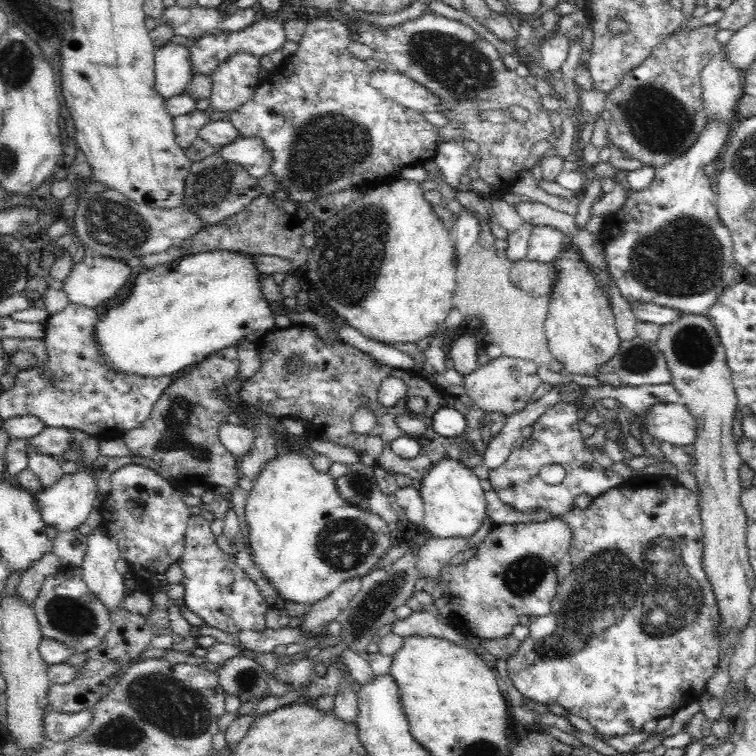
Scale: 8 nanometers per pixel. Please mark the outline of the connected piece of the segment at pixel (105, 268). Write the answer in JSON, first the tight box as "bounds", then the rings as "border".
{"bounds":[63,253,132,309],"border":[[[88,253],[63,281],[69,303],[96,309],[115,298],[132,274],[126,263]]]}

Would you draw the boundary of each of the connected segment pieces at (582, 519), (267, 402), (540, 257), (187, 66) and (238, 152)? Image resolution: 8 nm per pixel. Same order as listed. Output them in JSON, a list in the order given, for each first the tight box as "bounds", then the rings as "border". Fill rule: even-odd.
[{"bounds":[485,472,720,737],"border":[[[640,472],[628,480],[623,480],[616,488],[609,488],[604,494],[592,498],[586,508],[580,508],[572,502],[570,510],[566,510],[558,516],[549,514],[547,510],[518,512],[515,508],[506,506],[493,489],[485,491],[485,499],[487,500],[487,516],[492,519],[495,526],[544,522],[556,518],[564,521],[572,534],[572,541],[568,550],[572,568],[562,581],[557,583],[556,594],[550,600],[550,612],[544,616],[536,617],[532,614],[528,616],[528,620],[530,620],[528,637],[520,640],[516,652],[507,658],[508,674],[510,674],[510,678],[512,678],[512,682],[520,694],[525,698],[532,698],[540,704],[547,704],[548,706],[558,704],[558,706],[566,708],[571,714],[586,718],[600,734],[614,737],[638,733],[643,730],[643,725],[648,720],[674,716],[676,710],[686,708],[692,702],[699,702],[700,697],[706,695],[707,682],[719,663],[718,642],[720,640],[718,640],[718,633],[714,629],[715,622],[720,620],[720,615],[717,615],[713,586],[702,568],[703,533],[696,493],[691,492],[684,485],[676,482],[674,478],[669,478],[664,474],[649,475]]]},{"bounds":[238,325,507,480],"border":[[[304,325],[292,326],[290,329],[275,327],[266,336],[260,338],[256,345],[259,350],[261,365],[254,376],[244,381],[238,392],[242,401],[254,406],[254,408],[261,406],[269,416],[282,418],[300,416],[307,424],[307,436],[309,438],[329,440],[334,444],[349,446],[360,453],[364,452],[368,437],[380,436],[383,440],[384,452],[377,459],[376,464],[393,475],[405,474],[410,478],[421,480],[434,462],[438,462],[440,458],[446,458],[446,456],[458,460],[472,469],[479,464],[482,465],[482,448],[502,430],[507,419],[505,415],[498,412],[486,412],[475,405],[464,405],[458,397],[451,396],[446,390],[437,391],[426,380],[421,380],[414,370],[400,370],[380,364],[374,357],[346,344],[342,339],[324,341],[322,337],[317,336]],[[288,354],[297,354],[303,358],[305,369],[301,373],[290,373],[284,367],[284,358]],[[389,376],[401,378],[407,387],[405,398],[393,407],[382,406],[378,401],[378,390],[385,378]],[[412,398],[422,398],[426,402],[426,408],[419,416],[428,426],[428,430],[433,427],[433,414],[438,412],[440,408],[450,407],[461,412],[466,419],[466,428],[462,437],[443,440],[437,436],[438,440],[432,443],[422,439],[421,444],[431,445],[431,454],[425,456],[420,454],[413,459],[400,458],[391,449],[391,444],[395,438],[403,437],[405,432],[396,427],[394,418],[398,414],[409,412],[405,404]],[[362,405],[369,405],[369,408],[375,412],[378,418],[376,426],[365,435],[356,433],[352,426],[352,416],[356,412],[356,408]],[[480,420],[485,420],[489,424],[482,433],[478,429]],[[464,440],[477,444],[480,448],[473,452],[467,452],[470,448],[464,443]]]},{"bounds":[527,226,565,264],"border":[[[553,226],[532,227],[527,257],[530,261],[552,264],[560,254],[565,234]]]},{"bounds":[155,42,192,99],"border":[[[168,42],[155,50],[155,89],[167,99],[184,93],[192,80],[192,50],[190,44]]]},{"bounds":[219,136,274,179],"border":[[[239,136],[234,142],[221,147],[219,154],[224,160],[239,164],[250,176],[258,179],[269,174],[270,165],[274,163],[273,152],[270,152],[261,136]]]}]

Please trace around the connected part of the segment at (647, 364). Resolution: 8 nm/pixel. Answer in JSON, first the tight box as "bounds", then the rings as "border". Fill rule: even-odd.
{"bounds":[600,336,671,386],"border":[[[638,336],[631,340],[622,341],[616,356],[600,367],[602,381],[611,374],[612,386],[645,386],[671,384],[671,372],[664,353],[658,348],[657,341],[646,341]]]}

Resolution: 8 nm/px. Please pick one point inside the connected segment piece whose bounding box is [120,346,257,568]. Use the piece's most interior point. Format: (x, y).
(180, 435)

